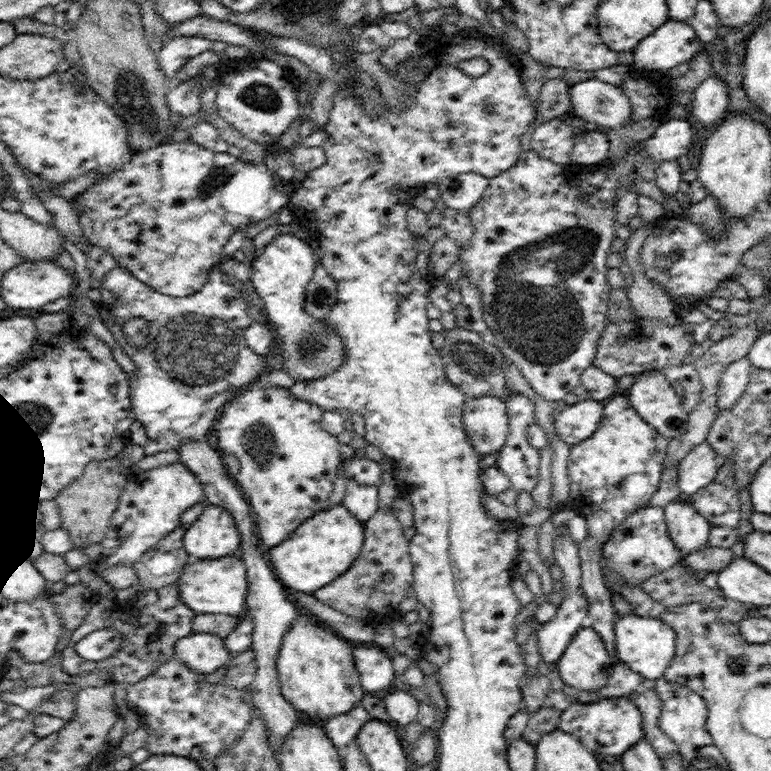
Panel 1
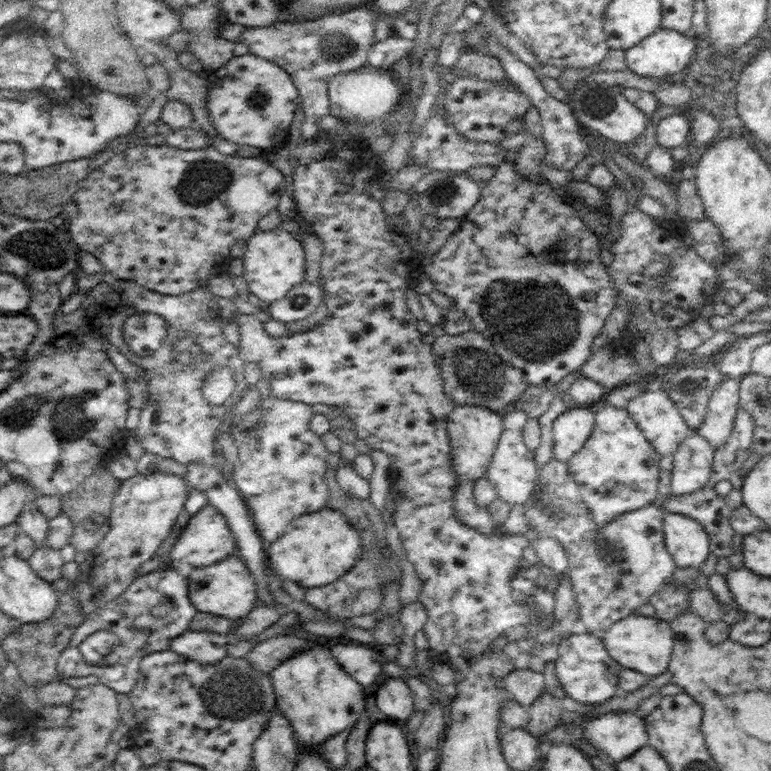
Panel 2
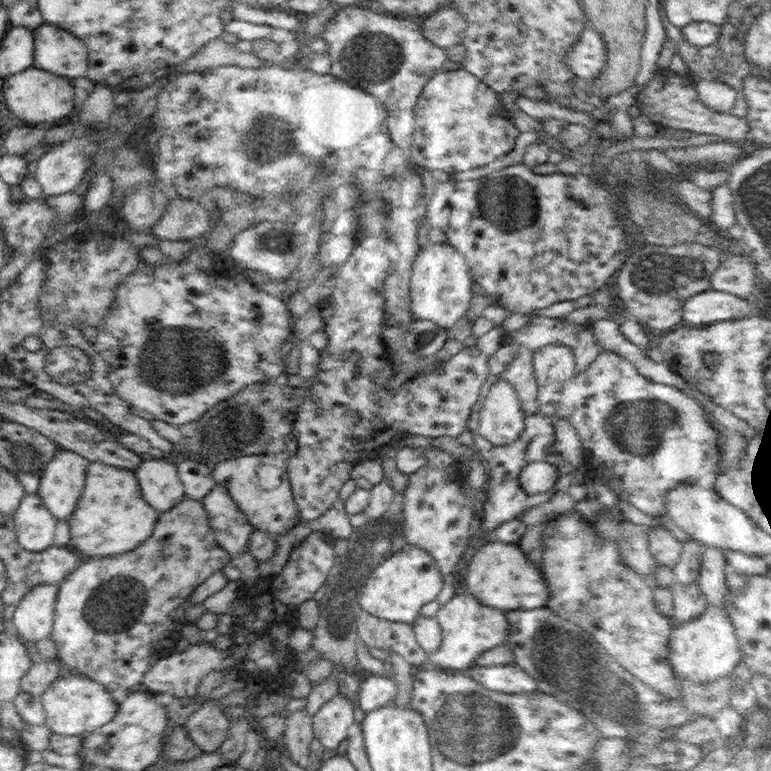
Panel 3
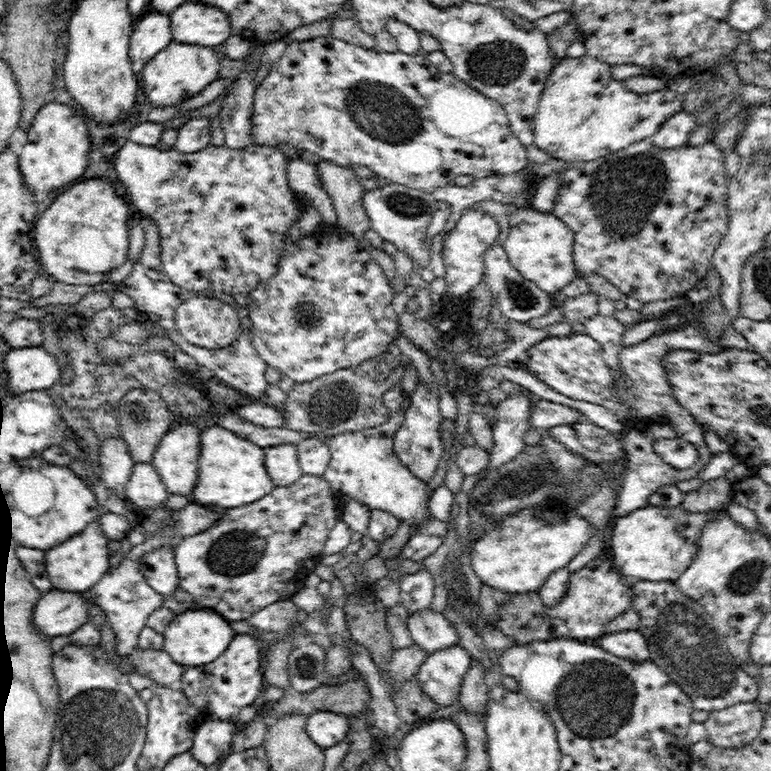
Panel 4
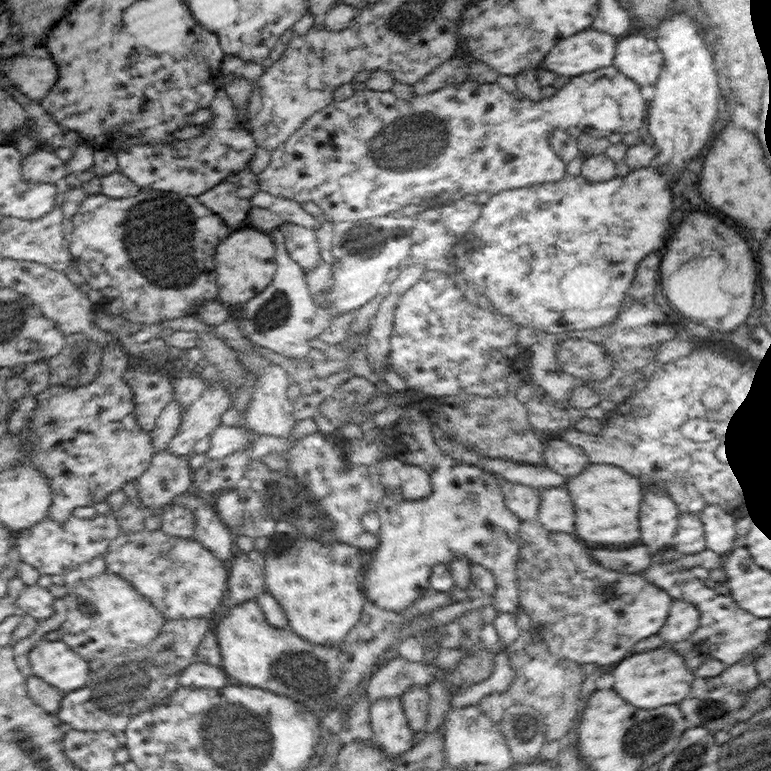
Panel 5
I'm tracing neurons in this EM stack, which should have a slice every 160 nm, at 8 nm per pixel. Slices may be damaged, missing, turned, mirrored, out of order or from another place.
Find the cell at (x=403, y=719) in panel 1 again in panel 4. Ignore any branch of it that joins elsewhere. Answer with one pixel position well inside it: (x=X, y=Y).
(x=440, y=679)

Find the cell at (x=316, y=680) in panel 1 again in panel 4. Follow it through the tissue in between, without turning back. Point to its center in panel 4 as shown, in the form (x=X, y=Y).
(x=525, y=755)

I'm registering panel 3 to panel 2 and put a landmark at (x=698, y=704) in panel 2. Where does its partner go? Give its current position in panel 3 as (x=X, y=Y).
(x=18, y=768)

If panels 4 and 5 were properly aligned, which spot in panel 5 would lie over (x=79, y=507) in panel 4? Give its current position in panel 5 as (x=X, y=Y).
(x=758, y=544)

